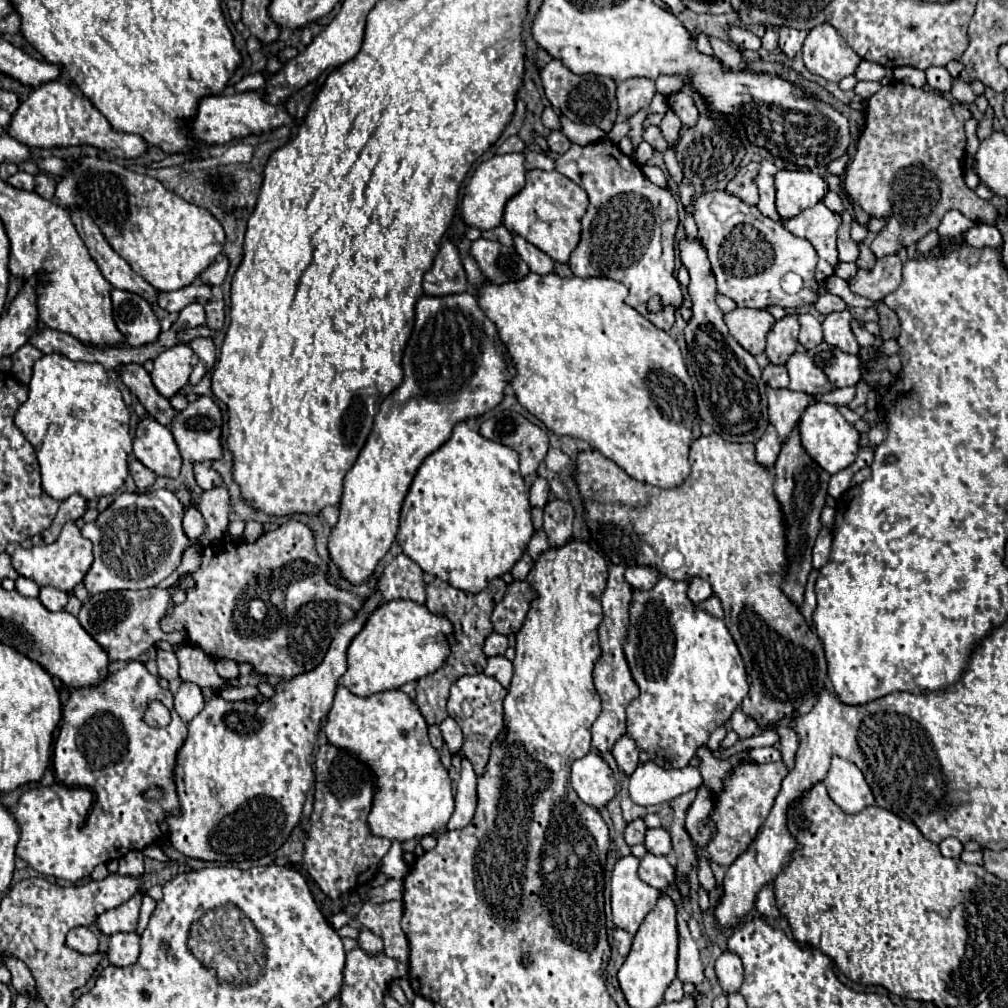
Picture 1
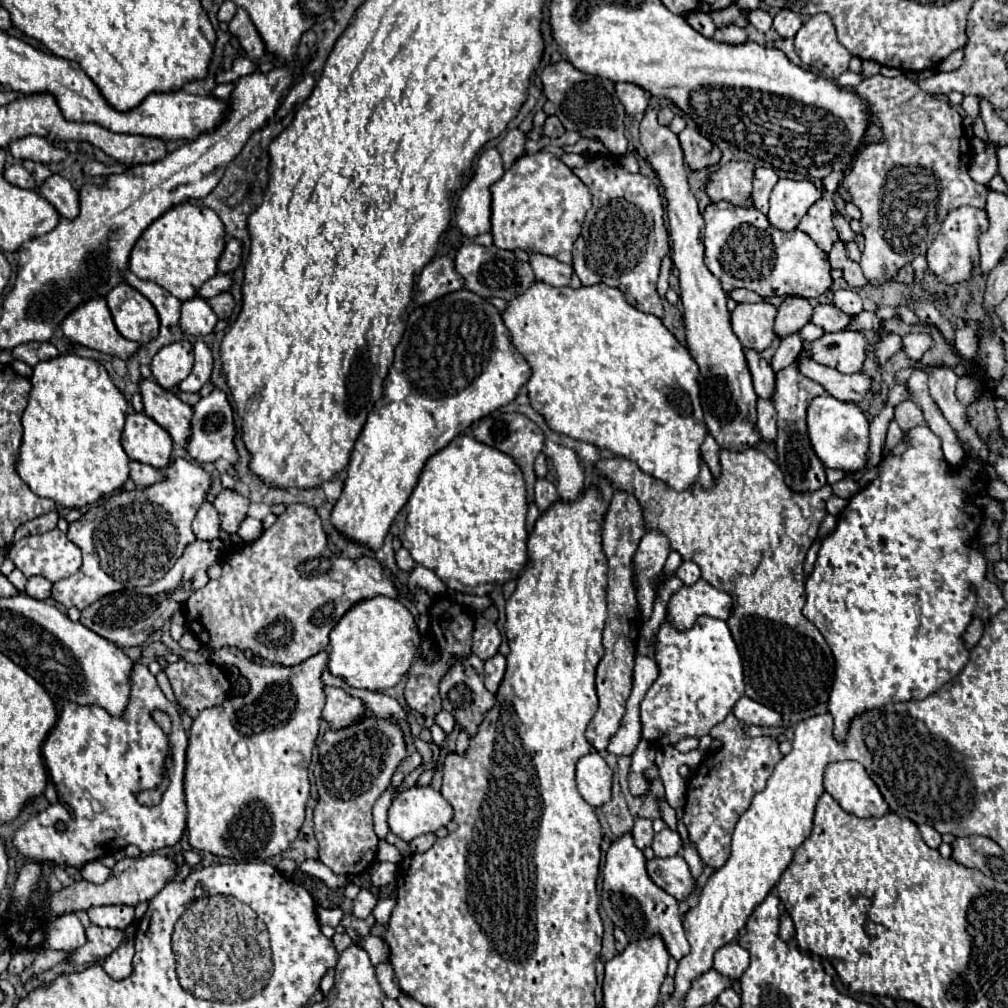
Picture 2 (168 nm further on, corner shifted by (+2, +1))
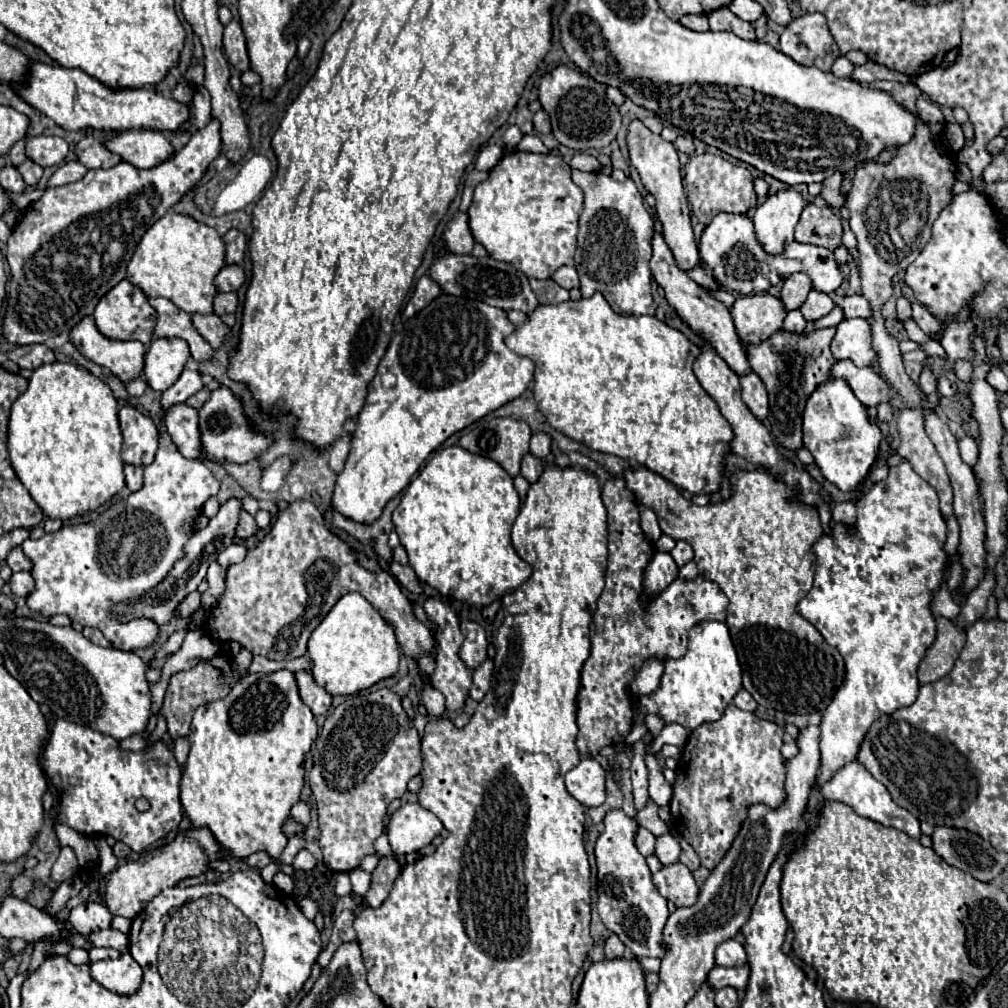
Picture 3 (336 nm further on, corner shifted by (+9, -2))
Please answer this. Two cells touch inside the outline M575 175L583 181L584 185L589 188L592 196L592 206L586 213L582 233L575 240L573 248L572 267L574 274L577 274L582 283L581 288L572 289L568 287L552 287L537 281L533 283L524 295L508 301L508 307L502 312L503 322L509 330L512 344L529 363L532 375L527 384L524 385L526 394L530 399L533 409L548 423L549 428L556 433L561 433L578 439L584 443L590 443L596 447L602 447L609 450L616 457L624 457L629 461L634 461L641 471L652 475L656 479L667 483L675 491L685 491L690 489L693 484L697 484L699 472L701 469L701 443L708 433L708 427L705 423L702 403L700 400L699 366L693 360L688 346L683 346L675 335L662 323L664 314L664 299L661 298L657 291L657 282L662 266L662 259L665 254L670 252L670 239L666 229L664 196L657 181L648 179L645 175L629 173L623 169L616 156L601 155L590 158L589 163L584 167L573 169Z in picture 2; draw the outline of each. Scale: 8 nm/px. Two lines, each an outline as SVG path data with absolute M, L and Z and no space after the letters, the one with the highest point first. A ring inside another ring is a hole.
M612 155L592 157L587 165L573 169L573 172L589 188L592 196L592 206L586 213L582 233L575 240L572 252L574 274L577 274L582 286L605 283L608 287L620 289L629 305L639 312L662 318L664 299L657 291L657 282L662 259L670 252L670 239L665 222L664 196L659 184L639 172L625 171L617 157Z
M543 281L533 283L524 295L508 301L507 310L502 312L502 318L505 327L509 330L512 344L518 353L523 355L532 370L531 378L524 385L531 406L545 419L549 428L556 433L567 435L567 437L607 449L616 457L634 461L641 471L667 483L675 491L685 491L685 489L693 487L693 484L697 484L702 461L701 443L708 433L700 400L699 366L693 360L691 352L688 351L688 346L683 346L675 338L675 335L663 325L662 318L639 312L638 309L629 305L620 289L608 287L605 283L572 289L571 286L552 287Z

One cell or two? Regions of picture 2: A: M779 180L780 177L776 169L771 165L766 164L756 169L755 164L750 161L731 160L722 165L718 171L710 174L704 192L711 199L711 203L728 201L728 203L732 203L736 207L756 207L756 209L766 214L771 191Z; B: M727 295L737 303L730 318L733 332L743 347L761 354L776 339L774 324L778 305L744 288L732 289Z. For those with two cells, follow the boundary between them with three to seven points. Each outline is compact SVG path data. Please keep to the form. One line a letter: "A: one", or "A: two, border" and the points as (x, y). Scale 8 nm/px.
A: two, border (756, 169), (751, 179), (753, 206)
B: two, border (764, 299), (757, 302), (739, 302), (737, 304)

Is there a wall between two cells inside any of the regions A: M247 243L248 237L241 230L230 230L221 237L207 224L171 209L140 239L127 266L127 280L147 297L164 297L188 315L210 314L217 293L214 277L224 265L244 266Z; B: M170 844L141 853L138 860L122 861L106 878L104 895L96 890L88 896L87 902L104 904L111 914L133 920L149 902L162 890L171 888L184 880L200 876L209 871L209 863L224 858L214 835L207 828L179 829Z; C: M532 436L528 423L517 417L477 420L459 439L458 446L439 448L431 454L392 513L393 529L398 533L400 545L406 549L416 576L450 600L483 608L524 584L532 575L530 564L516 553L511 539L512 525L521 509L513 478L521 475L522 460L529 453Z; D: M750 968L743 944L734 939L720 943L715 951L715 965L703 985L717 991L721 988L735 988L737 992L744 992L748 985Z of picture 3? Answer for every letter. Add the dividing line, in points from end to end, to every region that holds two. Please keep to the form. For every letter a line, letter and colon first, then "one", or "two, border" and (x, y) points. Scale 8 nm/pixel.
A: two, border (222, 237), (224, 251), (225, 264)
B: one
C: two, border (459, 445), (496, 461), (513, 477)
D: two, border (746, 963), (728, 967), (714, 965)

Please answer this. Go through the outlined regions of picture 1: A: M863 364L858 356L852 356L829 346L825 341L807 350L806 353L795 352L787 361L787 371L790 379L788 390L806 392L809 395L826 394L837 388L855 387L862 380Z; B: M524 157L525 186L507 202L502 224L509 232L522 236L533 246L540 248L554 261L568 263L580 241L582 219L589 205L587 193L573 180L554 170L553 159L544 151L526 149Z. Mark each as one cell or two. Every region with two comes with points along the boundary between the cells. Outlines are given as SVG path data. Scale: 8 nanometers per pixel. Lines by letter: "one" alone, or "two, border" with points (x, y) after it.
A: two, border (806, 353), (821, 371), (834, 388)
B: two, border (553, 170), (547, 171), (534, 168), (526, 171)

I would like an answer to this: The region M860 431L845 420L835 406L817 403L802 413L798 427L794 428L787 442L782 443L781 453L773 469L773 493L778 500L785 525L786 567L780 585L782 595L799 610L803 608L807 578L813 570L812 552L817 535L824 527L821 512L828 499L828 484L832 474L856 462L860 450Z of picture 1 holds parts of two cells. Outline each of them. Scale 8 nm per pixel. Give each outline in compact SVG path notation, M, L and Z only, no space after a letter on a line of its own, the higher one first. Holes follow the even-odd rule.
M824 403L812 404L802 413L798 422L798 432L802 448L830 475L837 474L856 462L860 450L860 431L856 430L854 424L845 420L837 407Z
M798 427L794 428L787 442L782 443L781 453L773 469L773 493L778 500L785 525L786 567L780 585L782 595L799 610L803 608L807 578L813 570L812 552L817 535L824 527L821 512L828 499L828 484L831 475L810 458L802 448Z

